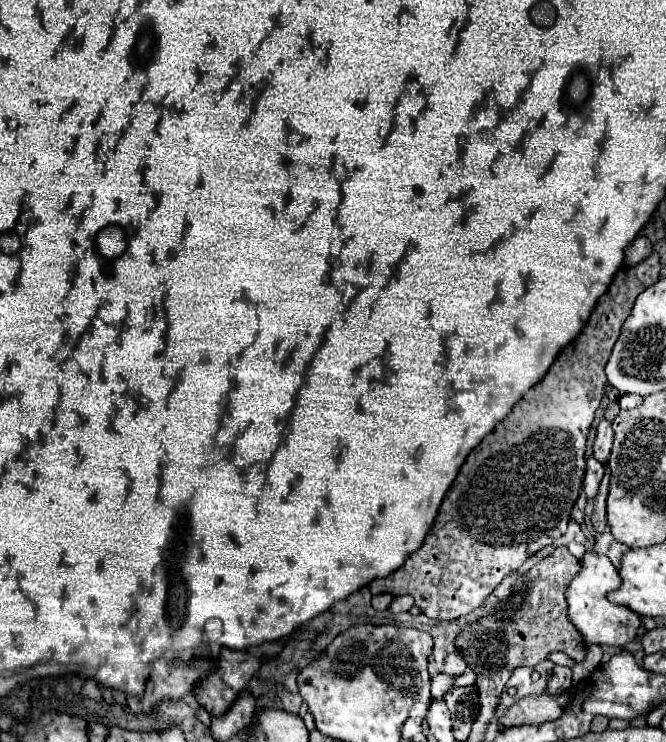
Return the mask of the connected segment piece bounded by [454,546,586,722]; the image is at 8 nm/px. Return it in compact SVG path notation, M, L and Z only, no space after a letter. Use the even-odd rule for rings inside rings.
M556 546L550 556L546 556L542 562L532 566L528 574L520 576L520 580L514 584L512 594L498 602L496 610L490 614L476 618L474 622L466 624L456 640L456 650L464 652L464 660L468 662L468 668L476 672L476 690L478 690L478 702L480 712L476 716L476 722L488 722L488 718L494 716L498 696L502 694L504 684L512 676L512 670L518 666L536 666L538 662L546 660L546 656L554 650L564 652L576 662L582 662L586 656L586 646L578 630L574 630L574 624L568 620L566 614L566 598L564 592L578 572L580 562L566 550L566 546ZM528 588L524 594L522 590ZM520 594L522 602L514 612L506 612L512 606L512 596Z

